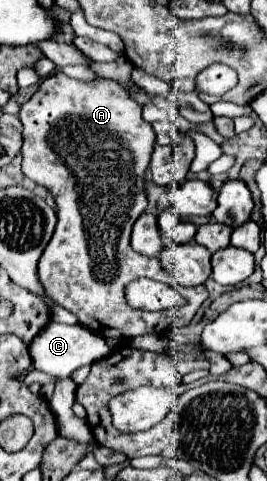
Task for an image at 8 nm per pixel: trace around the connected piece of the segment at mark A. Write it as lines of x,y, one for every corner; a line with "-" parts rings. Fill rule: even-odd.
64,72
50,74
38,88
38,92
22,104
20,120
24,126
22,146
22,172
26,178
40,186
46,186
58,204
58,224
52,240
44,248
38,262
38,280
46,294
60,306
68,308
82,326
104,338
134,338
142,334
162,332
166,326
186,326
208,298
206,286
184,288
170,278
160,266
158,258
148,258
132,250
130,232
138,216
144,212
148,200
144,192
144,174
150,164
154,148
154,130
142,118
142,106
130,98
130,94
116,82
100,78
92,84
68,78
-
136,278
152,278
176,288
188,302
182,306
182,314
144,316
142,310
132,310
124,298
126,284

